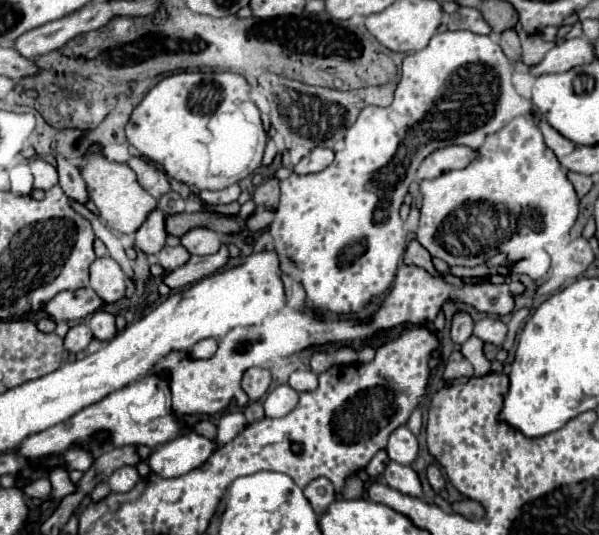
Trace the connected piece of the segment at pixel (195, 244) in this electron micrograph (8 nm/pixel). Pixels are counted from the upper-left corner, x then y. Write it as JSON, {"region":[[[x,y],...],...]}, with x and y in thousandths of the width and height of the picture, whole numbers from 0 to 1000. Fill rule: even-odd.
{"region":[[[327,426],[317,430],[314,437],[307,437],[301,445],[304,460],[317,471],[317,475],[331,475],[331,479],[344,479],[344,475],[357,475],[367,467],[371,452],[367,441],[357,430],[341,430],[341,426]]]}

